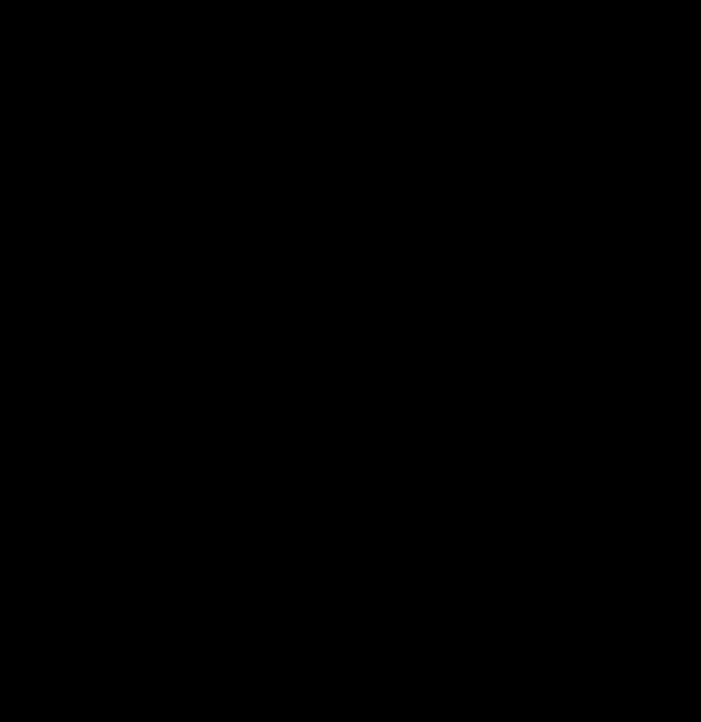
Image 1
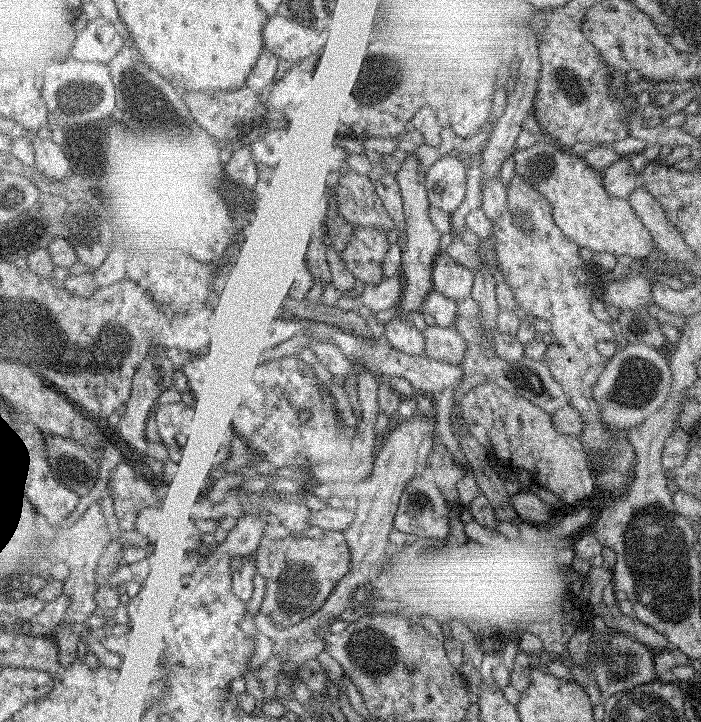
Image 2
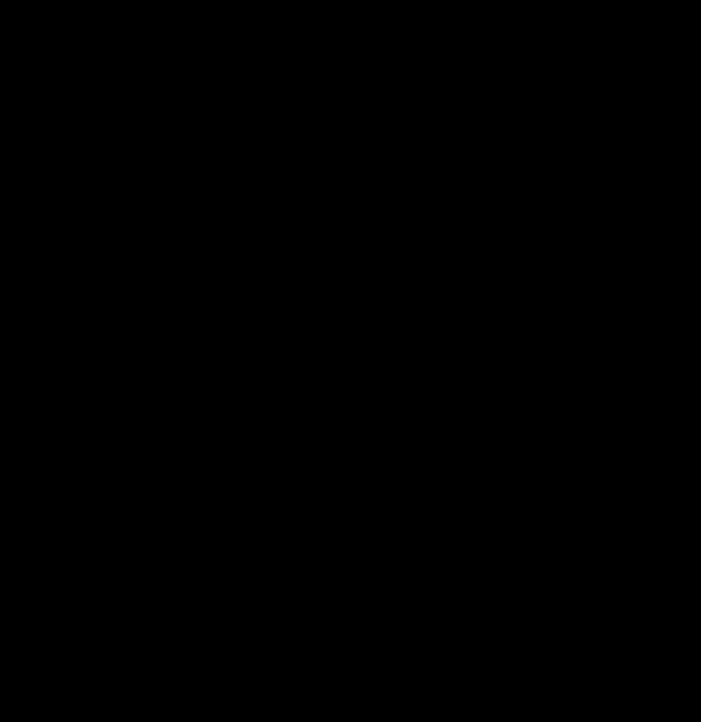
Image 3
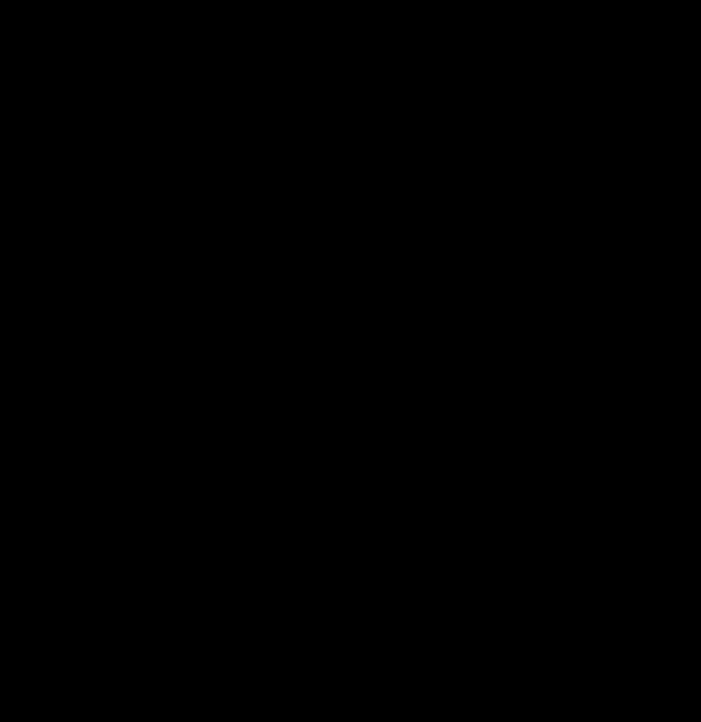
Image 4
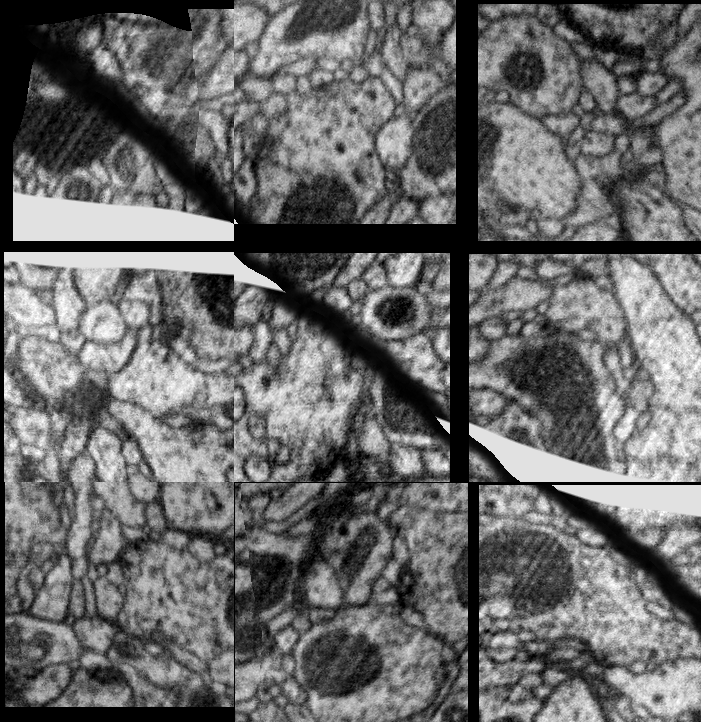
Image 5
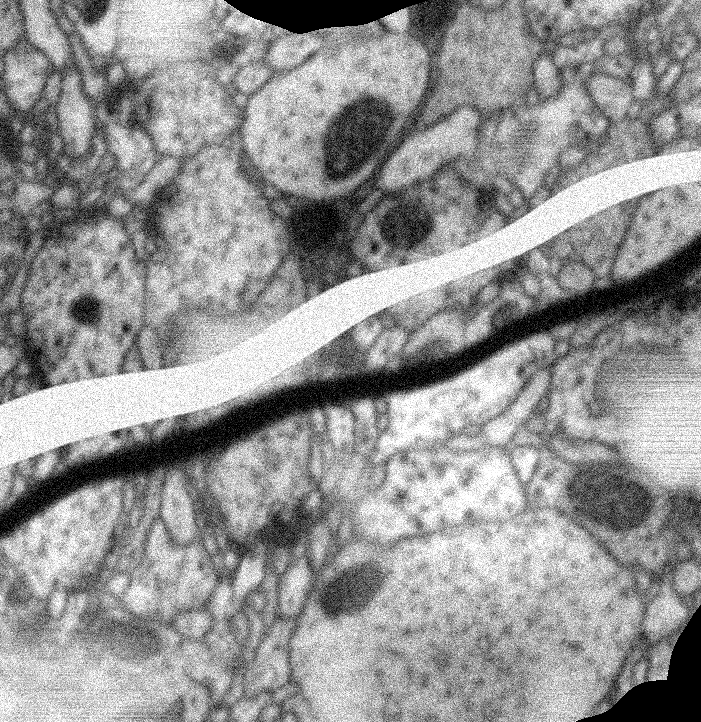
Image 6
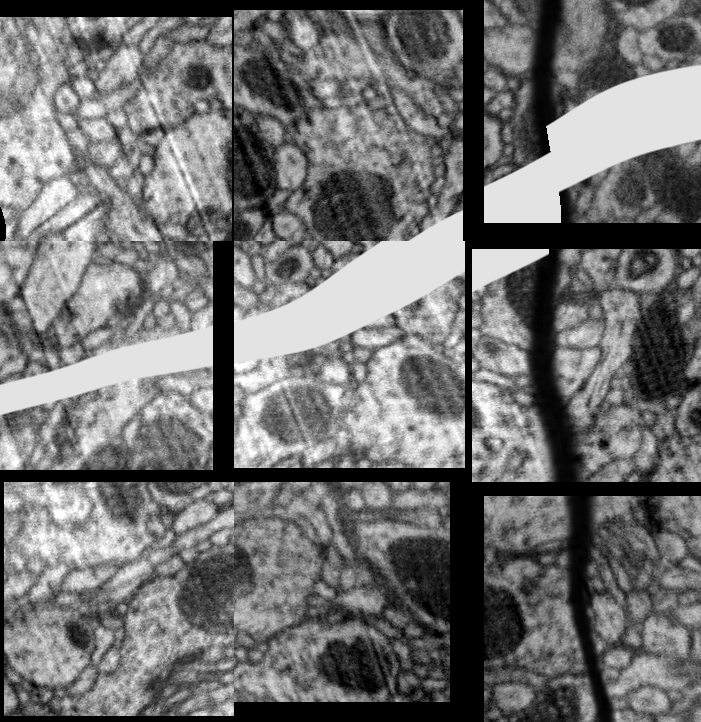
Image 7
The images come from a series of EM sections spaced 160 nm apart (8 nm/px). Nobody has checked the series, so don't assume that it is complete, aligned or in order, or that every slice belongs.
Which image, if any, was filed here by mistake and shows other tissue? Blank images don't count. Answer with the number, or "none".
6

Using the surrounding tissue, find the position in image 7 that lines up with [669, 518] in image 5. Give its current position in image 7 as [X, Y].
[35, 512]

